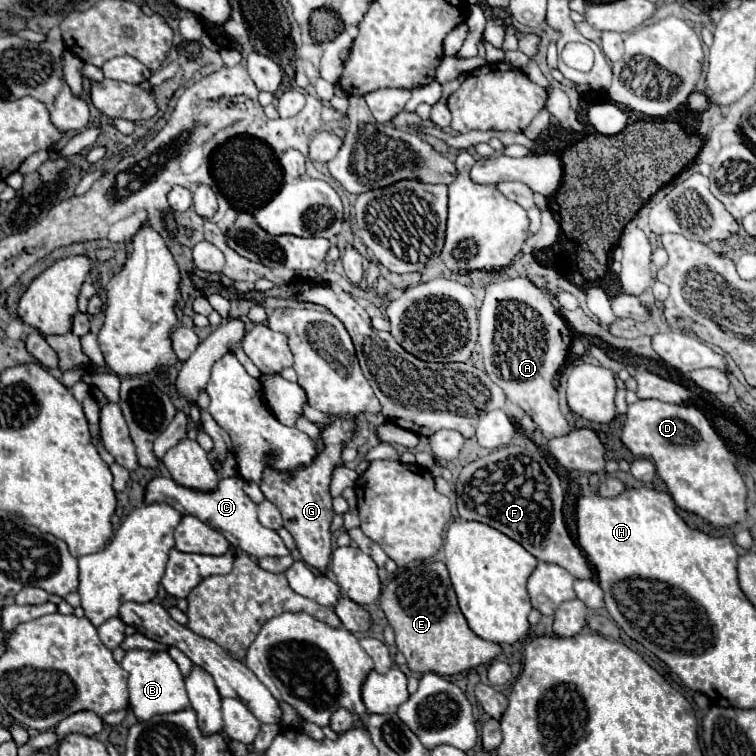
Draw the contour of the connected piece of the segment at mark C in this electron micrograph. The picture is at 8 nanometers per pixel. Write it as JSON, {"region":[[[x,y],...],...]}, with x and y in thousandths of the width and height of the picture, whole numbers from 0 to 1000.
{"region":[[[206,630],[193,643],[190,664],[196,664],[196,667],[198,664],[222,664],[238,680],[254,680],[254,683],[265,685],[270,693],[275,693],[283,701],[294,704],[304,720],[315,722],[317,728],[323,728],[333,738],[381,735],[384,728],[376,722],[373,712],[362,701],[349,698],[344,693],[344,688],[341,688],[341,669],[323,653],[320,640],[323,640],[323,635],[317,630],[304,630],[304,632],[291,632],[291,638],[288,638],[288,643],[283,648],[265,651],[265,648],[254,648],[254,646],[238,643],[228,632]]]}

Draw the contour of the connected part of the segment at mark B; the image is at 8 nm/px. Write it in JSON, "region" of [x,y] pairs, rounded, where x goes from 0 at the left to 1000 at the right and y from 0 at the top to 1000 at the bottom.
{"region":[[[169,860],[161,884],[169,894],[169,915],[172,915],[172,937],[177,939],[183,952],[196,952],[204,944],[222,944],[253,935],[243,913],[243,894],[235,878],[225,870],[220,860],[196,862],[196,860]]]}

